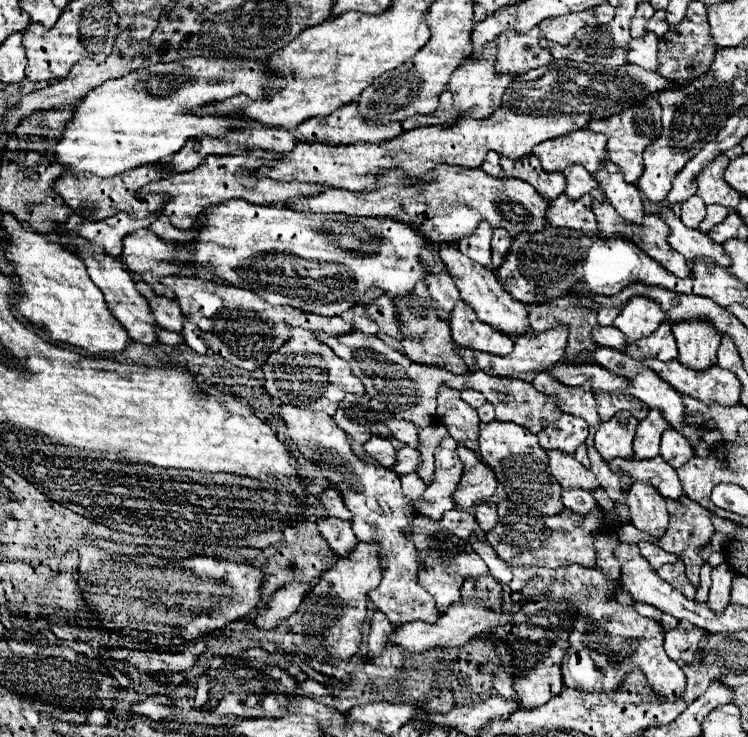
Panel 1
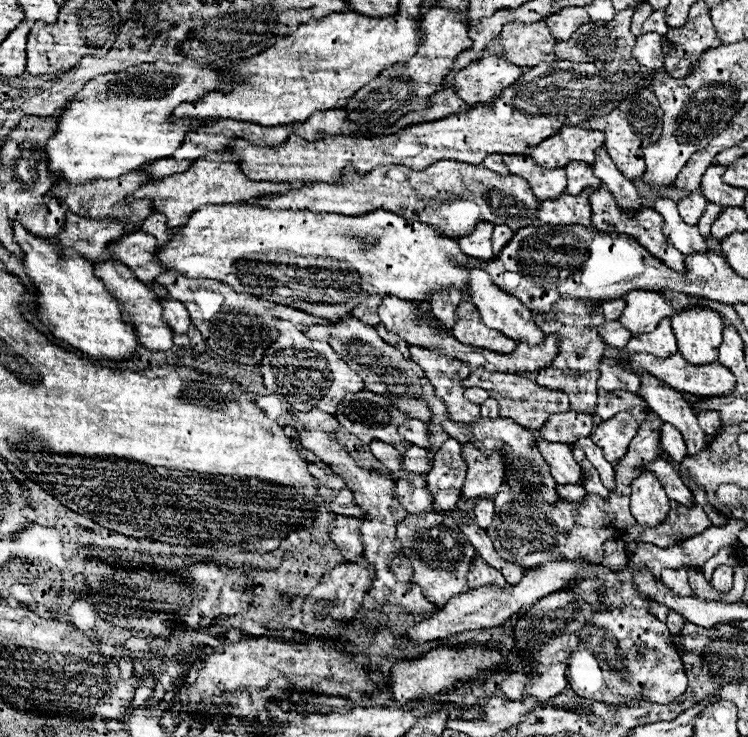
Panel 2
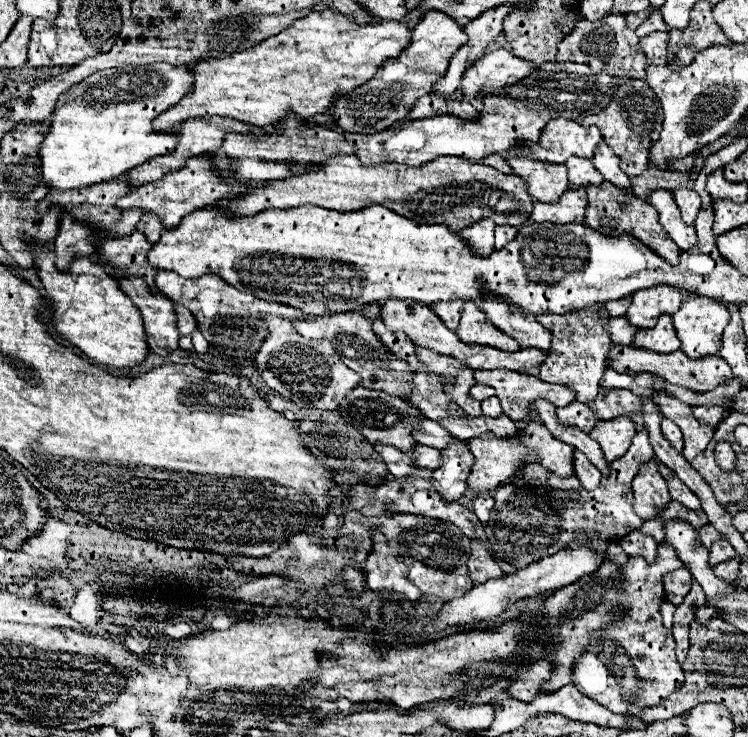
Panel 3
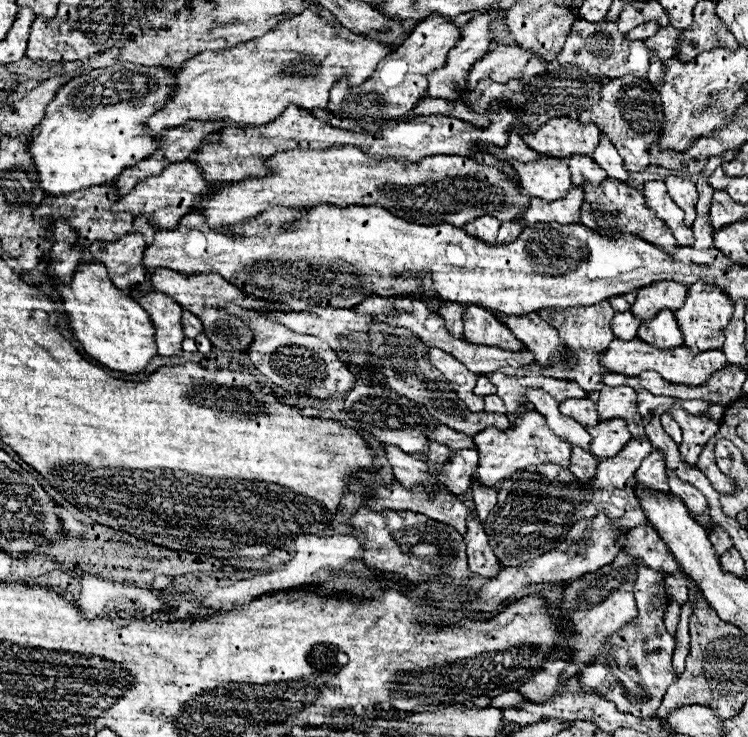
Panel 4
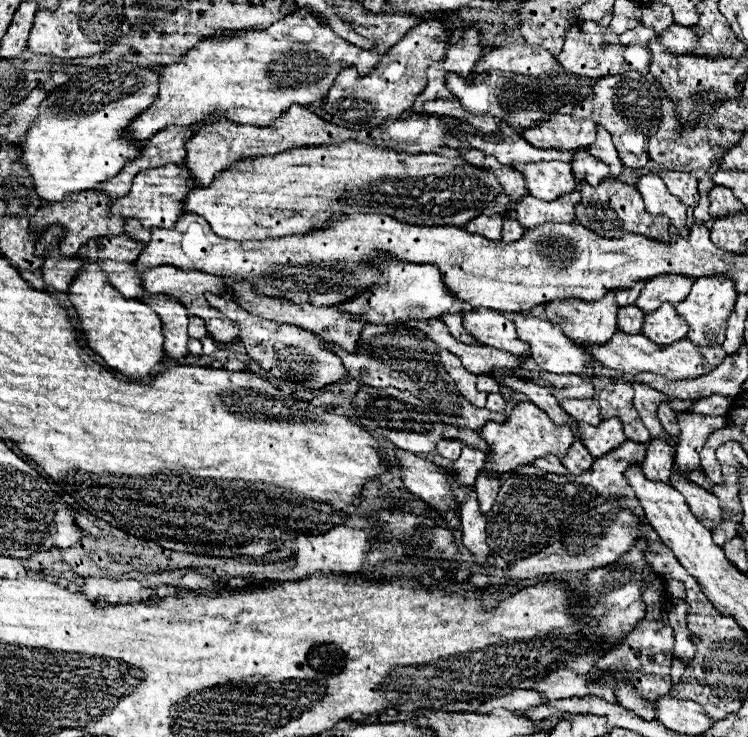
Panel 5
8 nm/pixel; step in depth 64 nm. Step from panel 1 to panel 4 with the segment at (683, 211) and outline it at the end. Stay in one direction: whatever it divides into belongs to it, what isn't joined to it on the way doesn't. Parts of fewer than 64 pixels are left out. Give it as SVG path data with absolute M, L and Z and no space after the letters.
M666 176L664 184L668 186L668 194L684 208L686 212L686 224L690 226L696 218L696 202L698 202L698 192L694 182L690 182L686 176Z

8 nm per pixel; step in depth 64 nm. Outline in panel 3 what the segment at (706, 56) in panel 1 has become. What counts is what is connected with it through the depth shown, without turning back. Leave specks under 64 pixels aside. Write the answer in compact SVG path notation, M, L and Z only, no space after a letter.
M698 2L690 12L690 24L684 30L670 30L668 44L668 64L688 66L694 56L710 46L730 46L732 42L724 36L722 28L712 18L712 4Z

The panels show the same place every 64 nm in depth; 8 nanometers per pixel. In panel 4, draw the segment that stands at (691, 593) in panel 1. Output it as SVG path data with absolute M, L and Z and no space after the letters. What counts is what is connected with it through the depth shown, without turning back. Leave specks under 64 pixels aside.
M672 574L666 576L666 592L672 602L684 604L688 600L688 582L682 574Z

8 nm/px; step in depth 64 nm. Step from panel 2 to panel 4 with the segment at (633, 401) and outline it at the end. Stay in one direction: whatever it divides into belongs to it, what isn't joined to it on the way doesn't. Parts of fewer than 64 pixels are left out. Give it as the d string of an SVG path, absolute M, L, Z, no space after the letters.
M604 386L598 396L598 414L600 420L610 420L610 418L622 418L630 422L630 434L636 436L646 436L642 416L638 414L636 408L636 390L628 386Z

